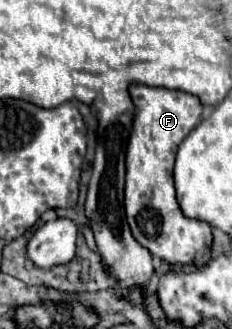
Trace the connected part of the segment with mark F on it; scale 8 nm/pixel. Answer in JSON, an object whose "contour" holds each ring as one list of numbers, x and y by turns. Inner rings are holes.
{"contour":[[135,84,129,88,137,108,133,130,127,146,127,184,125,184,125,214,135,240,163,262,203,266,211,260,211,226,199,220,185,218,173,188,173,162,183,138,201,122,203,104,197,96]]}

